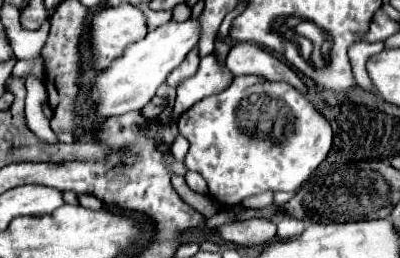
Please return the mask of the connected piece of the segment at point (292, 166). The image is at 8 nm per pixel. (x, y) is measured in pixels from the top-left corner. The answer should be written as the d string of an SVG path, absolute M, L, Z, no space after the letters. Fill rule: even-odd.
M254 75L234 77L232 85L230 85L226 91L198 101L192 109L188 109L186 113L182 113L182 117L178 119L178 127L180 127L180 135L186 137L188 143L190 143L190 149L188 149L186 159L184 159L186 167L188 167L190 171L200 173L200 175L204 177L206 185L208 185L208 193L210 193L214 199L218 199L220 203L224 203L224 205L238 205L244 197L258 195L258 193L264 193L264 191L296 191L296 189L310 177L310 173L326 159L326 155L328 155L328 151L330 151L330 147L332 147L332 137L334 137L330 123L314 109L314 105L312 105L300 91L296 91L296 89L294 89L292 85L288 85L288 83L280 83L280 81L278 81L278 83L270 83L270 81L264 81L262 77L254 77Z

